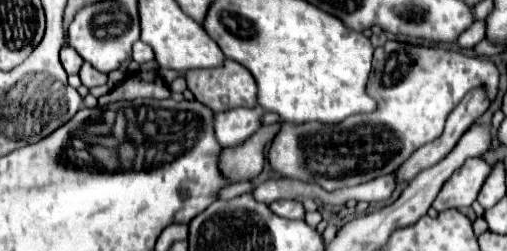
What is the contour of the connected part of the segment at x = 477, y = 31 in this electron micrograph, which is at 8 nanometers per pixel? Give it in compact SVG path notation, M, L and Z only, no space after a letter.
M473 22L465 32L459 34L457 46L459 48L473 48L477 42L483 40L483 30L485 30L485 22Z

